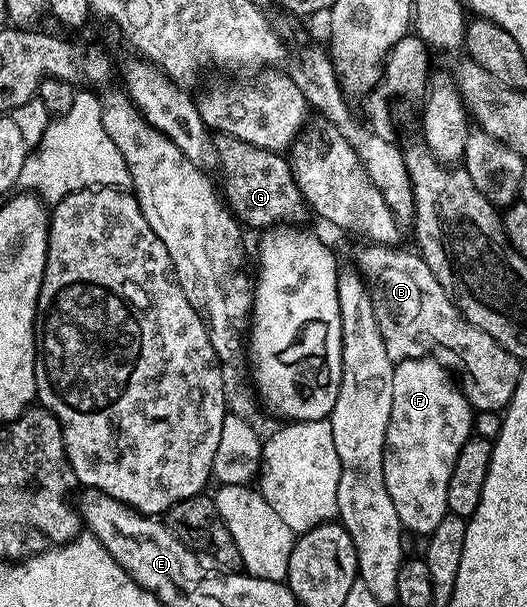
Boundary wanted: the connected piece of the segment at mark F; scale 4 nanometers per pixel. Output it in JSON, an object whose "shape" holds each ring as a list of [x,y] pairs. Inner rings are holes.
{"shape":[[[416,354],[396,361],[383,474],[387,492],[395,502],[395,512],[399,514],[399,522],[406,533],[418,532],[421,538],[428,537],[449,512],[447,482],[451,482],[451,470],[455,470],[455,458],[459,458],[459,450],[463,450],[463,446],[471,439],[474,415],[475,409],[461,391],[454,373],[452,376],[439,361]]]}

